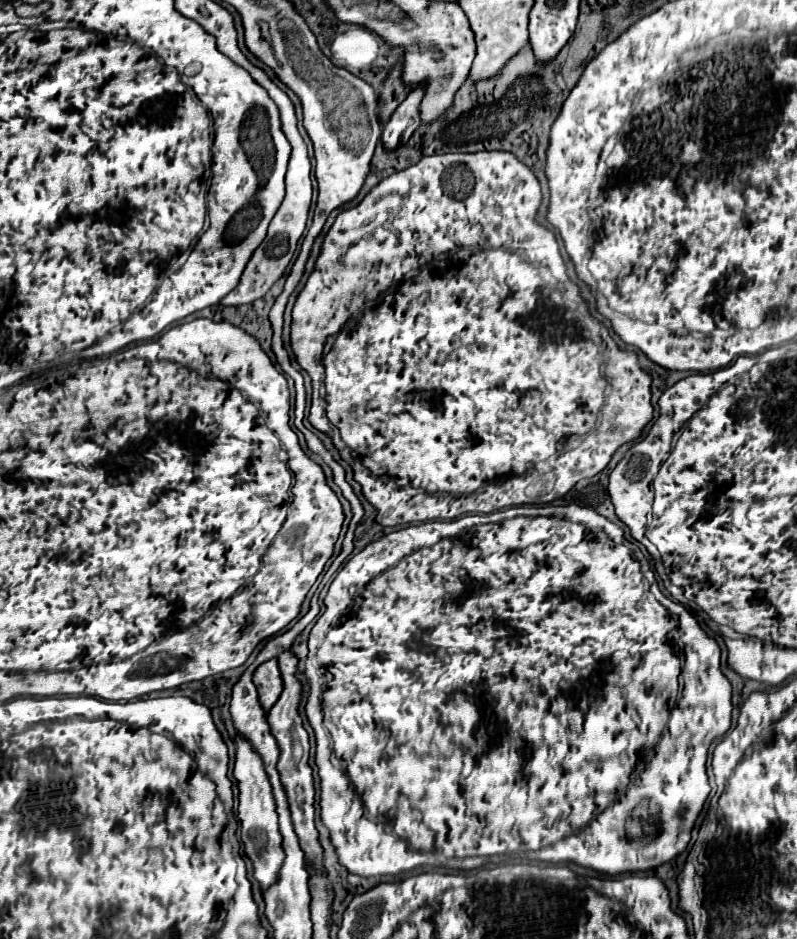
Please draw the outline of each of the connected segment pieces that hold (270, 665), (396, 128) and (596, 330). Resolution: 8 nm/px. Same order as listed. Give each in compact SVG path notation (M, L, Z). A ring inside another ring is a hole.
M267 660L265 664L261 664L255 674L253 674L253 684L257 686L257 694L259 694L259 702L263 706L263 710L271 710L273 704L277 702L281 690L283 690L283 680L281 680L281 672L277 666L277 660Z
M419 86L393 112L391 120L383 128L383 136L381 136L381 142L383 142L385 150L391 152L391 150L403 146L403 144L407 144L411 134L419 128L419 110L417 110L417 106L421 102L421 96L423 96L423 88Z
M491 150L491 152L475 152L475 154L437 154L437 156L425 156L417 164L413 164L413 168L407 168L405 172L397 172L397 176L385 178L379 186L375 186L363 198L363 202L359 206L341 212L325 236L321 254L315 262L315 270L309 276L305 288L299 292L295 306L293 306L291 348L293 348L293 354L299 362L299 366L305 372L309 372L309 376L313 380L313 406L309 412L311 424L321 432L331 434L333 444L339 448L343 458L350 462L354 471L354 479L363 488L363 496L375 506L377 522L383 526L401 526L401 524L441 520L441 518L453 520L463 514L489 514L489 512L497 512L497 510L511 508L511 506L523 506L523 504L549 504L549 502L565 496L581 478L591 478L591 476L599 474L609 464L611 454L621 444L633 440L641 432L641 428L647 424L647 420L651 420L651 414L653 414L653 408L649 404L651 378L639 368L635 353L619 349L609 331L603 330L603 324L599 324L589 314L587 304L585 304L585 322L583 322L579 302L573 294L569 294L569 292L579 292L579 288L567 278L557 280L557 276L567 276L567 274L565 274L565 264L559 254L555 234L543 226L537 226L537 222L535 222L535 212L537 212L539 204L541 204L541 188L539 188L537 178L533 176L533 172L529 168L525 168L525 164L521 164L509 152ZM465 248L470 251L491 248L521 250L525 260L531 264L537 264L537 268L529 268L529 264L521 264L521 260L517 260L517 256L513 256L513 252L477 252L477 256L469 256L469 260L465 260ZM543 266L549 268L549 272L545 272L545 274L539 272ZM395 282L397 282L397 288L387 290ZM337 332L341 332L341 334L337 336L329 354L325 356L325 388L327 388L327 402L325 402L325 398L319 394L319 388L323 384L321 354L323 354L327 338ZM603 366L605 366L607 376L603 372ZM583 436L585 436L585 440L581 440L577 448L567 452L565 442L569 438L583 438ZM427 492L441 492L441 496L447 496L447 492L451 492L451 494L459 494L459 496L455 500L445 500L441 496L427 494Z

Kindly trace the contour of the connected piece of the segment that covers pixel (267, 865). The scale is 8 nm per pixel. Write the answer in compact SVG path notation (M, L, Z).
M237 738L237 762L233 776L239 780L239 820L241 820L241 840L243 850L253 862L253 876L261 886L261 892L265 892L269 886L273 886L279 880L279 870L285 860L285 852L281 848L281 834L277 828L277 812L275 812L275 800L271 794L269 778L263 770L263 762L253 752L253 748L247 744L247 740Z

